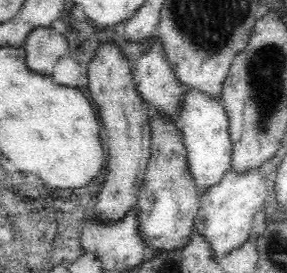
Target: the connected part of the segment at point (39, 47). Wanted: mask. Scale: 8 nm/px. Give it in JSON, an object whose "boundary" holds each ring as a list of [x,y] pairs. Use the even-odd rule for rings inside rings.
{"boundary":[[[39,27],[30,32],[26,44],[26,66],[32,72],[52,75],[61,56],[71,54],[68,40],[52,27]]]}

